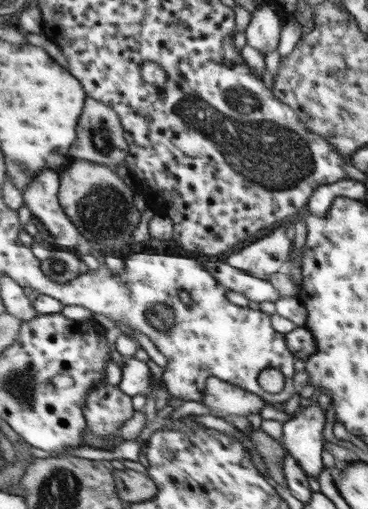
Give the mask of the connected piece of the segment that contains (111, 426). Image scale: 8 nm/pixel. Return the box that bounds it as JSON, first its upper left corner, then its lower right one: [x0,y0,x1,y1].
[85,380,134,438]

